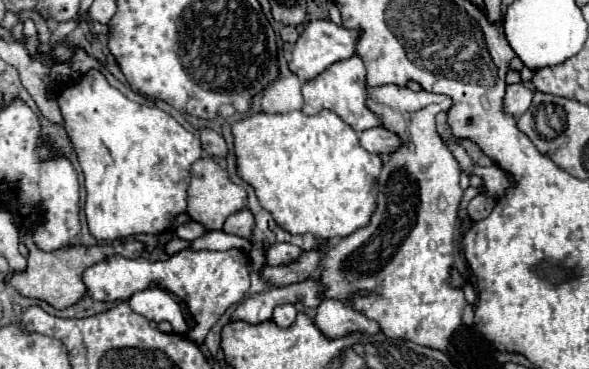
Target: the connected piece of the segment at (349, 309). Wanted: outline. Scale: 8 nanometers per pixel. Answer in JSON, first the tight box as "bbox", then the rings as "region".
{"bbox":[314,291,380,337],"region":[[[356,291],[346,301],[338,299],[324,299],[316,309],[314,323],[326,337],[342,337],[350,331],[364,331],[364,333],[378,333],[380,325],[368,319],[362,311],[354,309],[352,301],[358,295],[368,295],[368,291]]]}

